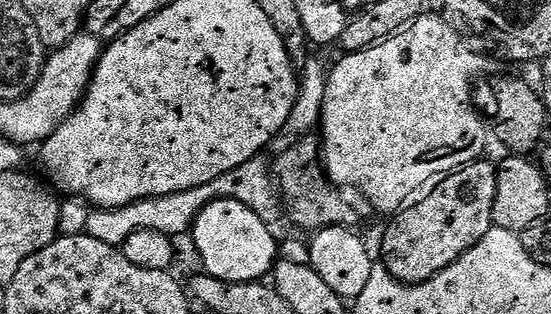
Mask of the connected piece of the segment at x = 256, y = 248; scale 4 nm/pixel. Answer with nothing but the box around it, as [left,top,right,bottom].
[191,200,279,282]

